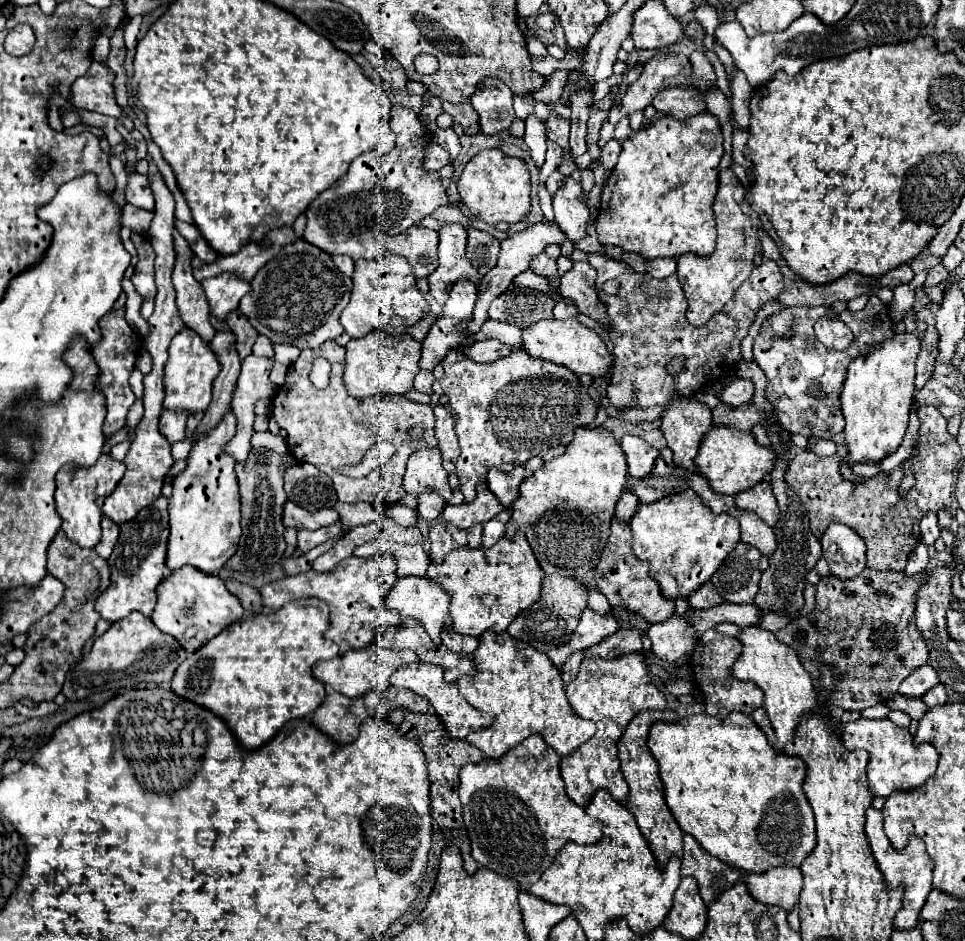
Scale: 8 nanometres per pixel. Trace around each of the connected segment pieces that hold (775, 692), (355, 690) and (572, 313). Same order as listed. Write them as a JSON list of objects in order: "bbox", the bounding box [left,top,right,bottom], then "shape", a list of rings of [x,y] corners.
[{"bbox":[732,626,820,752],"shape":[[[748,626],[738,636],[744,650],[738,662],[732,666],[732,676],[738,680],[750,680],[764,692],[764,710],[772,722],[772,728],[778,736],[776,748],[778,752],[784,752],[784,746],[798,730],[800,718],[806,714],[816,714],[820,710],[818,694],[812,688],[810,674],[802,668],[796,652],[778,642],[776,636],[768,630],[762,630],[758,626]]]},{"bbox":[312,644,418,698],"shape":[[[370,644],[368,648],[350,650],[344,656],[336,656],[332,660],[318,662],[312,668],[312,674],[318,682],[322,682],[324,686],[330,686],[334,692],[340,692],[348,698],[358,698],[370,690],[386,690],[390,686],[390,682],[388,682],[390,674],[394,674],[400,666],[414,662],[414,660],[418,660],[418,658],[410,650],[388,650],[388,648],[378,648],[376,644]]]},{"bbox":[553,300,578,320],"shape":[[[563,300],[555,304],[553,314],[555,319],[563,320],[578,316],[578,310],[572,302]]]}]

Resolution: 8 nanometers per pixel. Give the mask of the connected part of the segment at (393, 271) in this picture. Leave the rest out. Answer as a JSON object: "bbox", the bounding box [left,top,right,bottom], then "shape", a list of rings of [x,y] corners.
{"bbox":[340,252,430,338],"shape":[[[386,252],[384,258],[356,260],[352,282],[354,288],[350,294],[350,302],[340,316],[340,324],[350,338],[362,338],[372,330],[384,330],[392,336],[398,336],[430,312],[426,298],[416,288],[412,266],[406,258],[400,258],[398,254]]]}

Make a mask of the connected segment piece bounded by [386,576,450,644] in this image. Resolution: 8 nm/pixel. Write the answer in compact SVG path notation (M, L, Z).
M400 578L388 598L386 608L396 610L400 618L412 618L424 626L432 642L440 642L442 620L450 610L450 596L428 578Z

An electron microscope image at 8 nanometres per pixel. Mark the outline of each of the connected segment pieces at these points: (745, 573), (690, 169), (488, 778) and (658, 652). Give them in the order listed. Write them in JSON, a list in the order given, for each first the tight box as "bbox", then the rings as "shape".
[{"bbox":[712,542,762,604],"shape":[[[738,542],[728,558],[722,562],[722,566],[714,572],[712,584],[726,602],[750,604],[754,600],[760,580],[760,556],[762,554],[756,548]]]},{"bbox":[596,114,722,260],"shape":[[[698,114],[684,122],[664,116],[660,122],[654,122],[626,138],[622,142],[618,164],[602,188],[602,206],[596,218],[600,244],[616,246],[622,252],[636,252],[644,260],[678,258],[682,254],[712,254],[716,246],[712,202],[718,190],[718,162],[722,152],[722,132],[716,116],[712,114]]]},{"bbox":[458,736,602,888],"shape":[[[540,736],[526,738],[510,752],[506,752],[500,760],[484,758],[478,764],[464,766],[464,770],[460,770],[458,794],[464,806],[464,824],[472,842],[472,858],[482,868],[516,880],[522,888],[530,886],[544,874],[544,870],[552,864],[554,856],[564,848],[566,842],[590,846],[602,838],[602,824],[590,818],[584,808],[576,806],[568,798],[564,780],[560,776],[560,756],[548,748]]]},{"bbox":[648,616,696,662],"shape":[[[672,616],[666,622],[652,624],[648,628],[648,638],[652,642],[652,652],[662,662],[676,662],[692,654],[696,638],[684,616]]]}]

